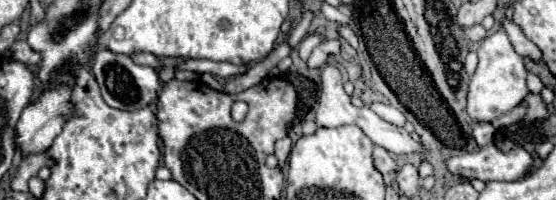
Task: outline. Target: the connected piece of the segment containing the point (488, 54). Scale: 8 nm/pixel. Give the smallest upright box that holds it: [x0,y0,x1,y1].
[468,29,526,121]

